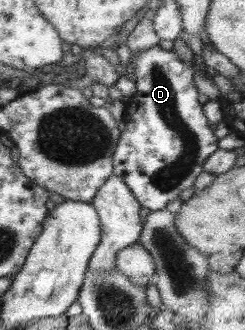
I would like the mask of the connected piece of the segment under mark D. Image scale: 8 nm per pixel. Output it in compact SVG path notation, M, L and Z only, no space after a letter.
M157 44L146 51L130 55L128 66L132 66L136 77L136 91L129 97L130 101L124 104L124 131L119 133L118 142L114 146L113 174L129 187L140 206L146 207L148 211L158 211L164 209L169 201L178 198L180 191L193 185L195 177L202 171L204 159L218 149L217 139L202 114L202 105L196 100L193 70L178 59L174 51L166 51Z

